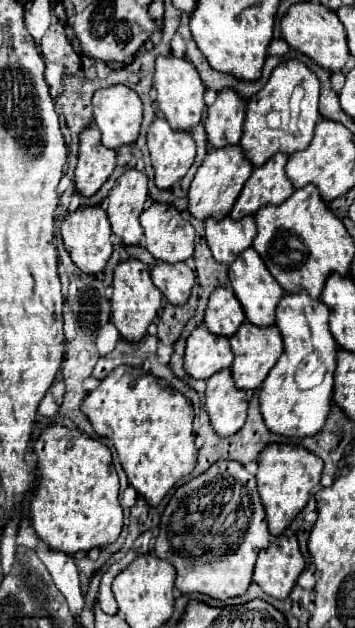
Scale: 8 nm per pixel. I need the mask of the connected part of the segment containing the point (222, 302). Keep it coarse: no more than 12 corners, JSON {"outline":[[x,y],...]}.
{"outline":[[228,286],[210,294],[204,324],[232,336],[244,310]]}

